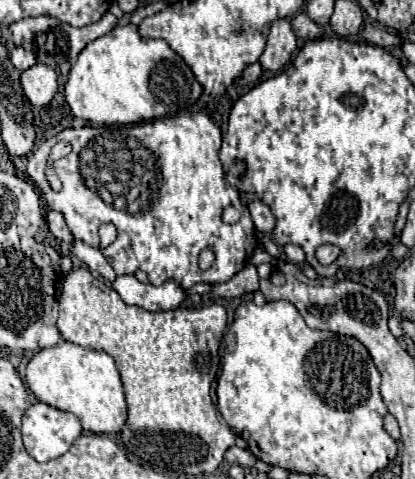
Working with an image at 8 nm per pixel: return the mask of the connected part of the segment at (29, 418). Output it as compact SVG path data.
M36 402L24 412L24 448L38 462L48 462L62 456L80 434L82 426L70 412L52 408L44 402Z

